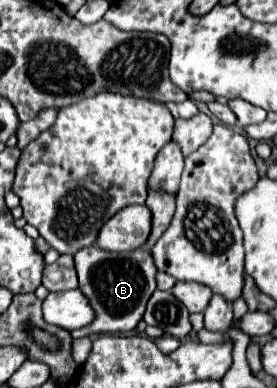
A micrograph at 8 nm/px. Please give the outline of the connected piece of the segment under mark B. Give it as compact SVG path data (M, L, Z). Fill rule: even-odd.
M88 246L74 254L74 262L78 270L78 288L88 298L96 318L88 326L74 330L72 338L134 330L142 320L146 302L156 290L156 266L152 264L150 252L144 248L132 252L106 252L96 246Z

